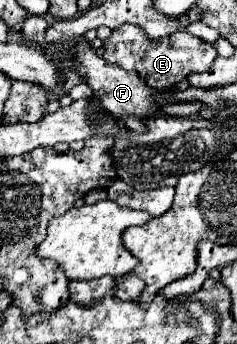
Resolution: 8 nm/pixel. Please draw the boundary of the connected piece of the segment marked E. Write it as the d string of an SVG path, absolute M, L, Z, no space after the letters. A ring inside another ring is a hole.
M123 24L123 26L115 28L111 32L111 36L107 40L103 40L103 48L105 48L103 58L107 62L117 64L125 70L135 70L145 80L145 84L155 90L171 88L171 86L179 84L181 80L185 80L193 72L209 70L213 60L217 58L217 50L213 48L213 44L203 42L187 32L175 32L167 38L151 40L143 32L143 28L133 26L133 24Z

